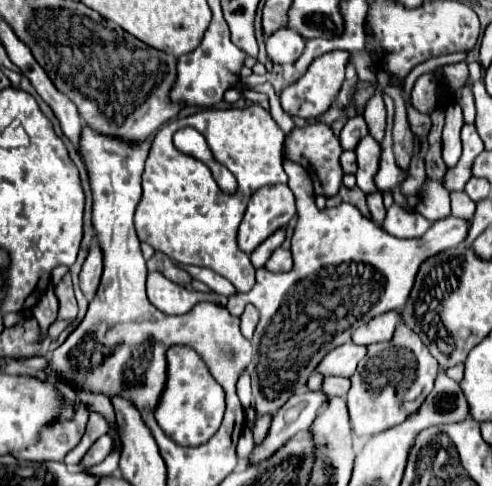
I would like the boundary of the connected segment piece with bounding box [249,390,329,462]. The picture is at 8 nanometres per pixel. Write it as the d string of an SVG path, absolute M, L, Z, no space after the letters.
M305 390L305 392L293 394L293 398L289 398L289 402L285 402L285 406L273 416L265 442L253 450L253 458L249 462L261 462L261 460L269 458L287 440L309 430L313 420L317 418L321 406L325 406L327 400L329 400L329 396L323 394L321 390L315 390L315 392Z

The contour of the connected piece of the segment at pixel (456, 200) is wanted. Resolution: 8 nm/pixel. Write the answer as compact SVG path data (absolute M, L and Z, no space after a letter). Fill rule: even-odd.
M454 191L450 192L450 201L451 201L451 214L453 216L459 216L459 218L465 218L471 220L475 209L476 203L465 194L465 191ZM469 208L469 210L465 210Z

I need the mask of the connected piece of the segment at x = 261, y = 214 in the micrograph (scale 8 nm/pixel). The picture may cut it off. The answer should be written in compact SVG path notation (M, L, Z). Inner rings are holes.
M287 184L263 186L251 196L245 218L239 226L237 244L251 254L265 238L295 216L295 198Z

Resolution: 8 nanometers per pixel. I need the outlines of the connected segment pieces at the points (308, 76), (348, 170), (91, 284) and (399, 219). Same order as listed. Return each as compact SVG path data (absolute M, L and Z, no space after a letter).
M333 50L333 52L327 52L327 54L319 56L317 60L313 60L309 70L305 72L305 76L301 76L295 84L287 86L281 92L281 108L287 114L299 116L299 118L317 118L317 116L325 114L341 90L341 84L345 80L347 62L349 62L349 52L345 52L345 50Z
M345 150L341 154L341 166L343 166L345 174L355 174L355 170L357 170L357 154L355 154L355 150Z
M95 244L91 250L89 250L89 256L83 264L83 270L79 274L79 280L81 280L81 290L85 294L87 300L91 300L97 292L97 286L99 286L99 278L101 278L101 272L103 272L103 254L101 254L101 248Z
M391 208L387 212L383 228L397 238L421 238L431 228L431 224L415 210L409 212L403 208Z

